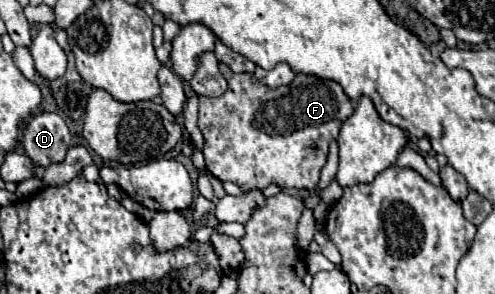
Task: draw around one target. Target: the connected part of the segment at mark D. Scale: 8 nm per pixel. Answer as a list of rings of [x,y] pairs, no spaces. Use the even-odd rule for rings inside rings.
[[[44,111],[44,113],[30,117],[30,121],[26,123],[26,127],[20,133],[20,145],[24,149],[24,155],[30,157],[30,161],[34,165],[48,167],[52,163],[60,163],[66,157],[66,151],[72,147],[72,135],[70,135],[70,129],[60,115]]]

